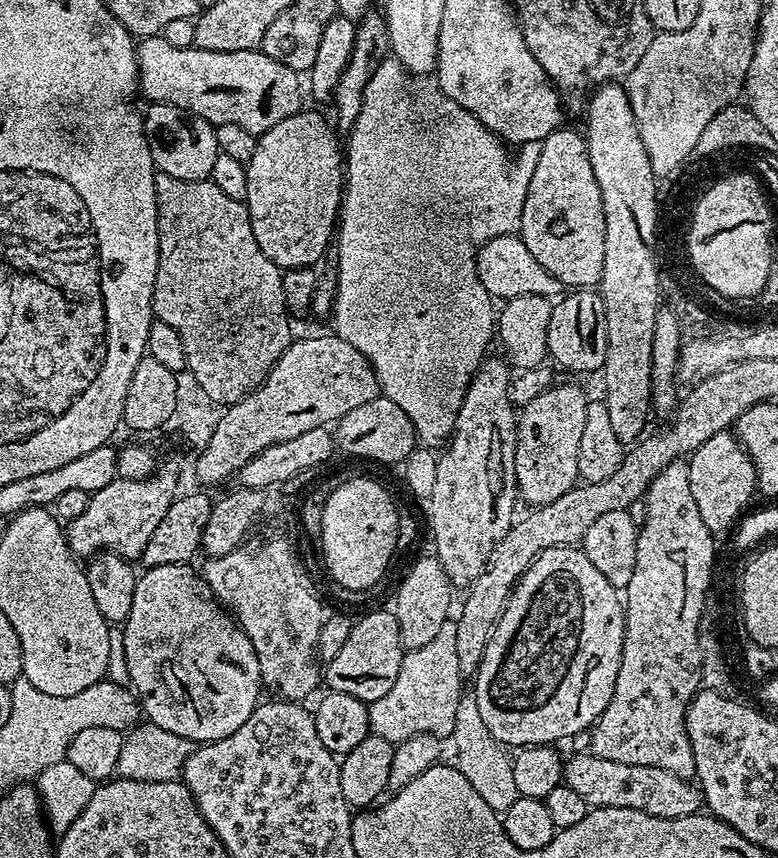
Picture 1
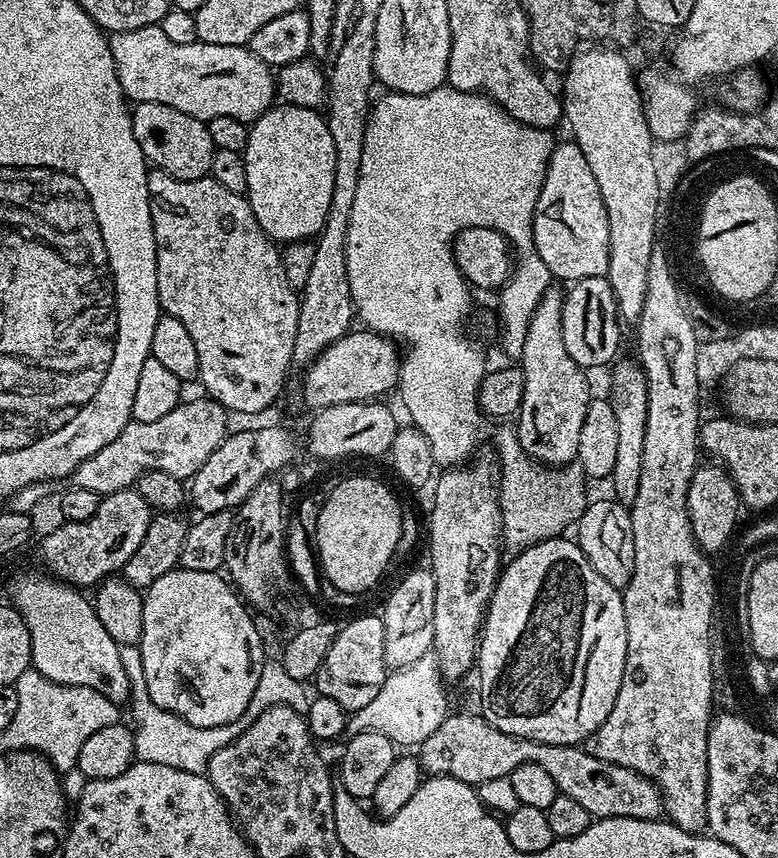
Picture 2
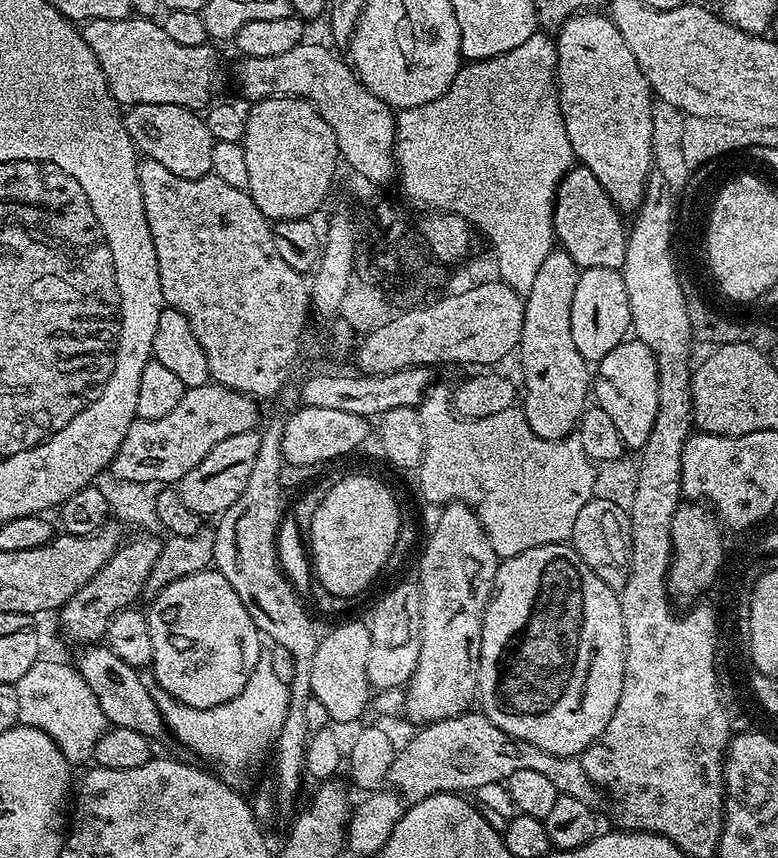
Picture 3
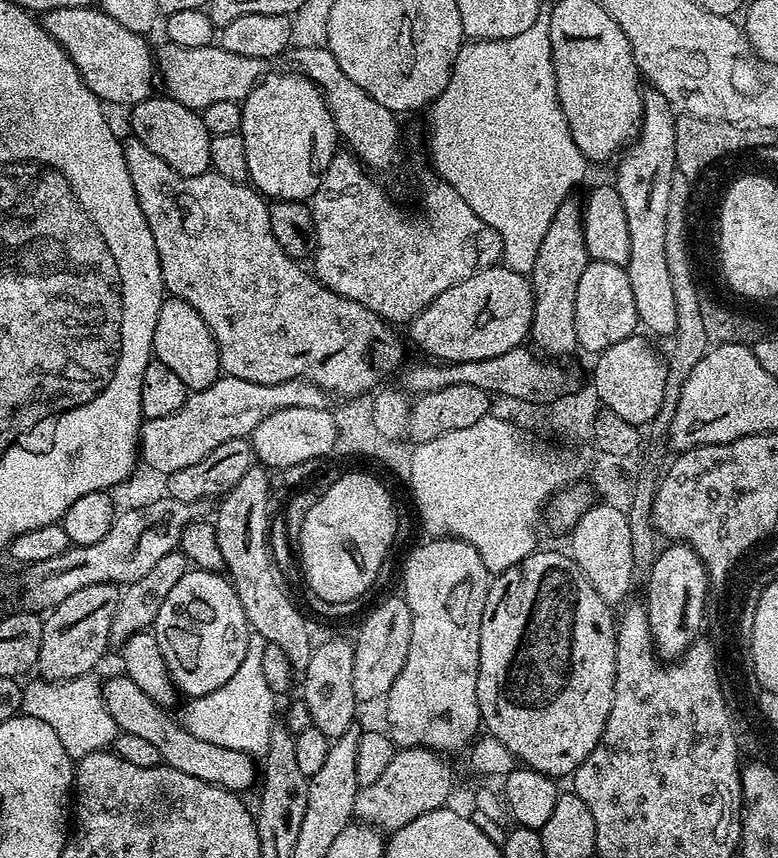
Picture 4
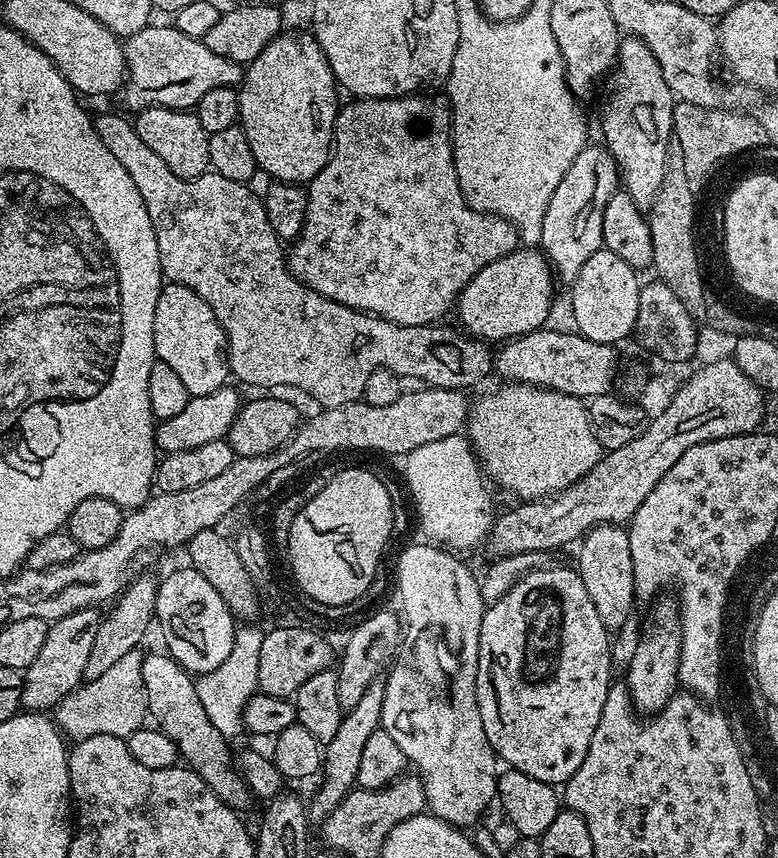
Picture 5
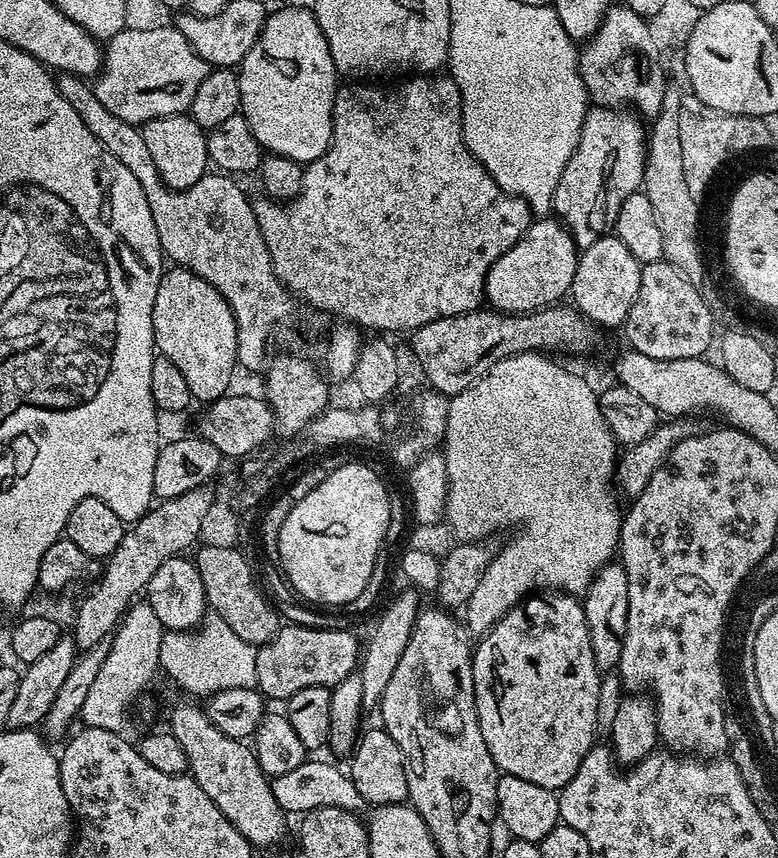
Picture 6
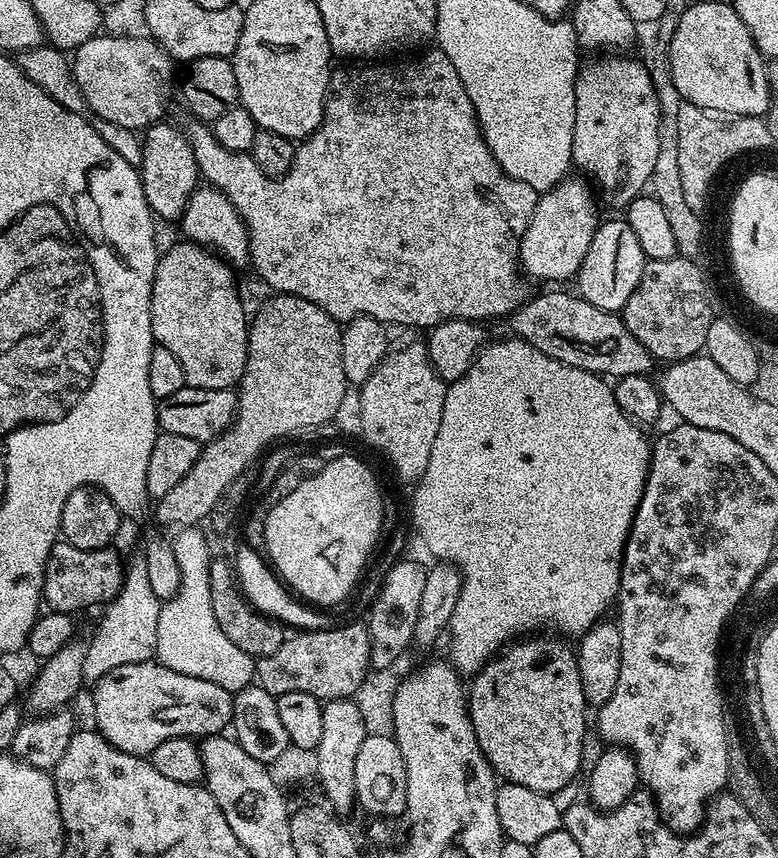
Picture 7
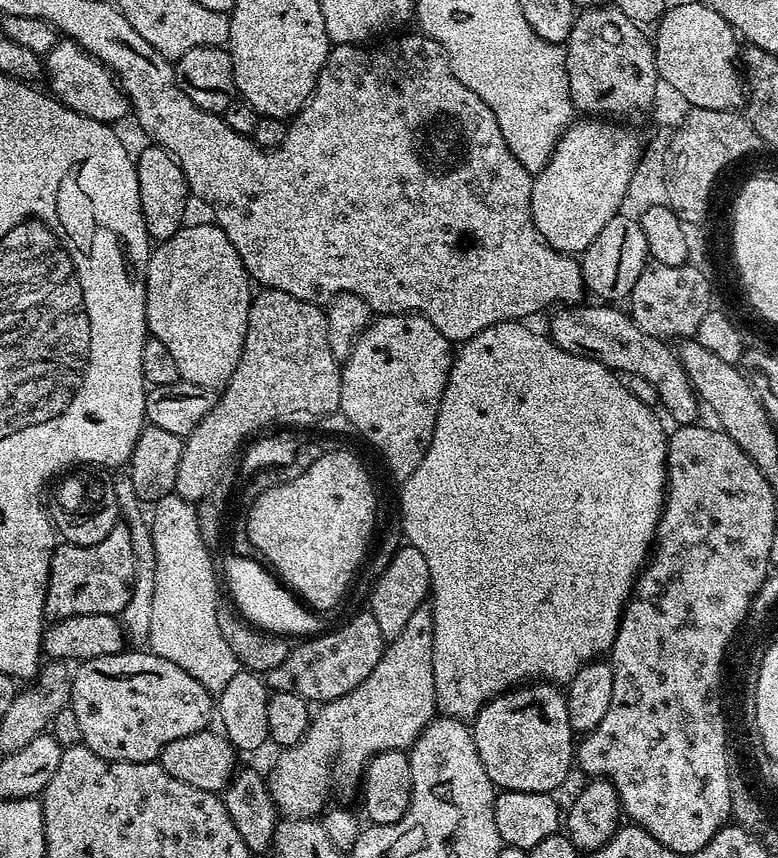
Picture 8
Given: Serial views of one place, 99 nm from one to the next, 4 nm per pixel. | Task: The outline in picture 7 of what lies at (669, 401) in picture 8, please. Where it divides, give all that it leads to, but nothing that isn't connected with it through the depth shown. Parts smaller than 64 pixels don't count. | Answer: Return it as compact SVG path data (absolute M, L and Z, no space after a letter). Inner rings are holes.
M575 291L572 292L544 292L541 296L533 295L529 300L516 309L511 316L507 317L506 324L513 337L518 340L524 340L534 350L542 350L550 358L562 362L566 366L575 368L585 368L588 372L595 372L596 375L608 378L619 378L638 374L639 376L648 376L651 373L654 359L638 338L630 334L621 317L614 312L598 310L598 306L590 306Z

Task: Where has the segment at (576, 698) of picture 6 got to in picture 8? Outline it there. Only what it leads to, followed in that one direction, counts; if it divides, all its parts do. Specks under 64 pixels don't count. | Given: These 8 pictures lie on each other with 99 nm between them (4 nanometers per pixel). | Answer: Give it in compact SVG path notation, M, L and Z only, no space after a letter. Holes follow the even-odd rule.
M532 682L527 686L517 686L509 691L503 692L500 696L482 706L482 710L476 715L476 719L471 721L472 737L474 738L474 746L478 750L478 758L482 762L482 766L486 770L486 774L490 778L490 782L495 784L497 789L506 792L551 792L557 791L556 787L563 782L568 776L568 771L574 768L574 733L572 723L570 722L570 714L568 713L567 695L557 685L551 682Z

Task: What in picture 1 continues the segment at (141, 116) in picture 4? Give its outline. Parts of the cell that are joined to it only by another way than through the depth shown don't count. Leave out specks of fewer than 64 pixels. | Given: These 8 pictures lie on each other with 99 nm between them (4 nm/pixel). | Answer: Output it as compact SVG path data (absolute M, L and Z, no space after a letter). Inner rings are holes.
M149 103L147 107L142 112L144 133L146 146L150 146L152 167L157 173L179 180L209 179L214 170L214 158L220 153L213 124L173 104Z

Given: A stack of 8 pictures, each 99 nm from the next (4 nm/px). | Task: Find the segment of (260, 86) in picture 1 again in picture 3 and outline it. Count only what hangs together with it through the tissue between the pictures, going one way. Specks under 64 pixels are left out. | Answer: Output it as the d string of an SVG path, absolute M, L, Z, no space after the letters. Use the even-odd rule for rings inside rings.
M152 18L89 20L83 25L82 35L100 63L117 105L173 104L200 110L213 99L220 60L211 43L178 46L166 35L163 23Z

